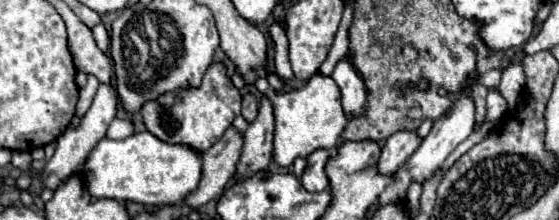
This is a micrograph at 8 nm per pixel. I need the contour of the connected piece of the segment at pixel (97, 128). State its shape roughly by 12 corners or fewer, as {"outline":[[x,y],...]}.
{"outline":[[102,84],[76,130],[58,138],[42,170],[56,190],[80,174],[88,152],[106,136],[118,96]]}

